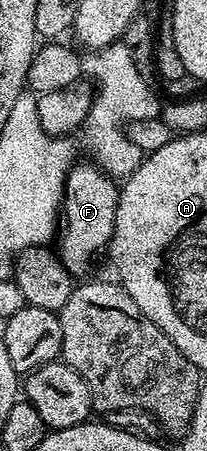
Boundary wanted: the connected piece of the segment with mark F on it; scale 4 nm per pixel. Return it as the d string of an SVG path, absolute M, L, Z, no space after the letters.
M80 160L69 170L68 179L64 182L62 229L58 234L58 242L60 238L58 253L64 267L73 276L84 276L80 274L87 272L88 265L96 258L96 253L99 250L109 249L119 199L120 186L117 179L100 169L95 162Z

